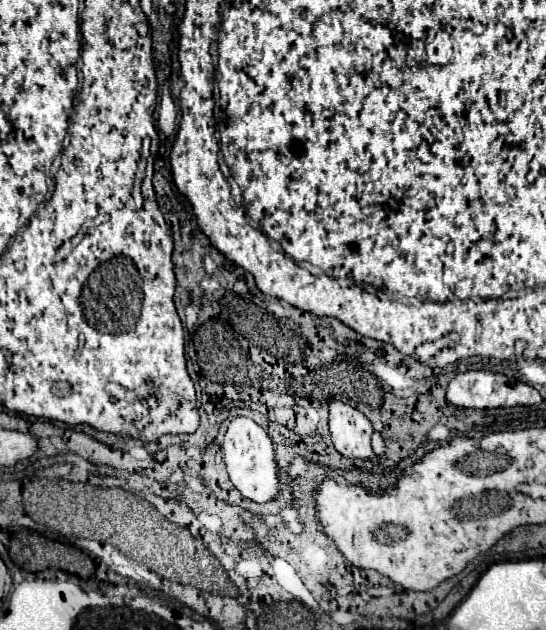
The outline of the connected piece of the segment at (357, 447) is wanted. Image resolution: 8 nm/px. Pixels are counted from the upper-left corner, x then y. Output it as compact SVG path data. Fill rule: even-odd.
M332 401L329 403L329 432L335 449L348 459L364 459L378 465L384 465L384 459L378 455L386 453L384 437L376 431L372 435L372 423L354 407ZM372 435L372 445L370 445Z

